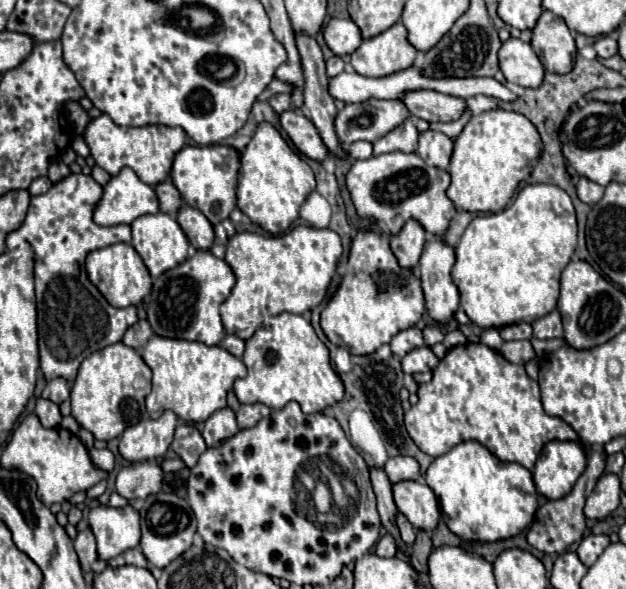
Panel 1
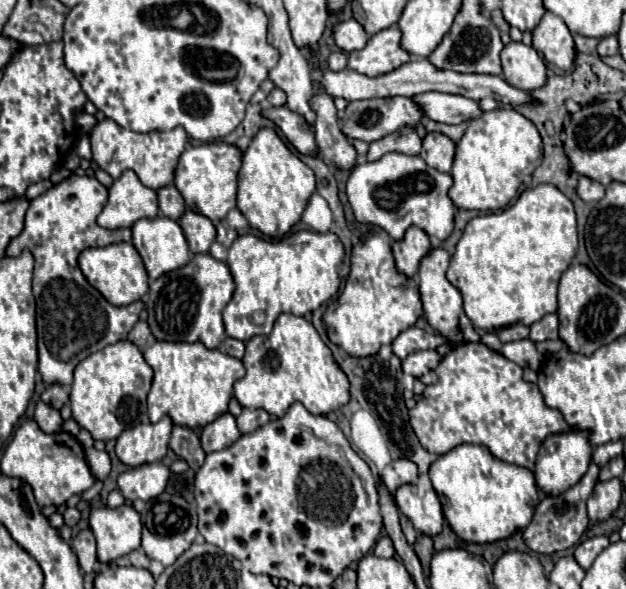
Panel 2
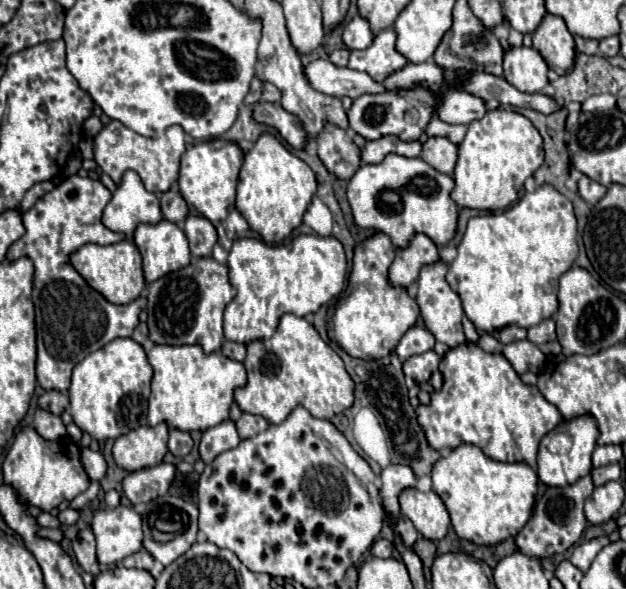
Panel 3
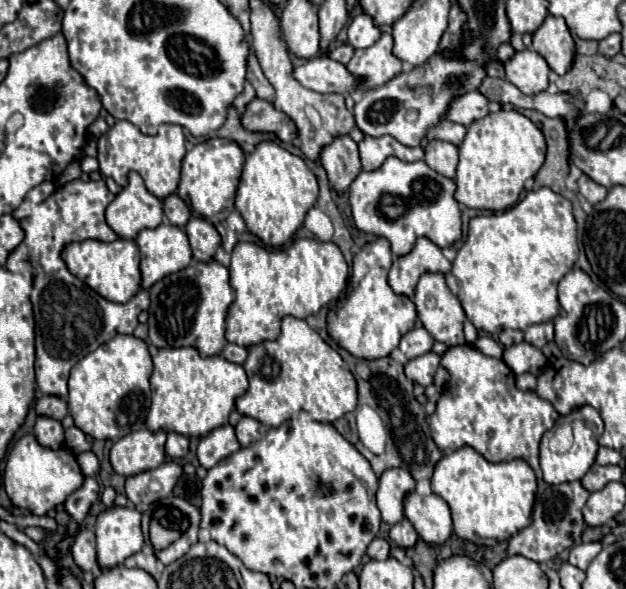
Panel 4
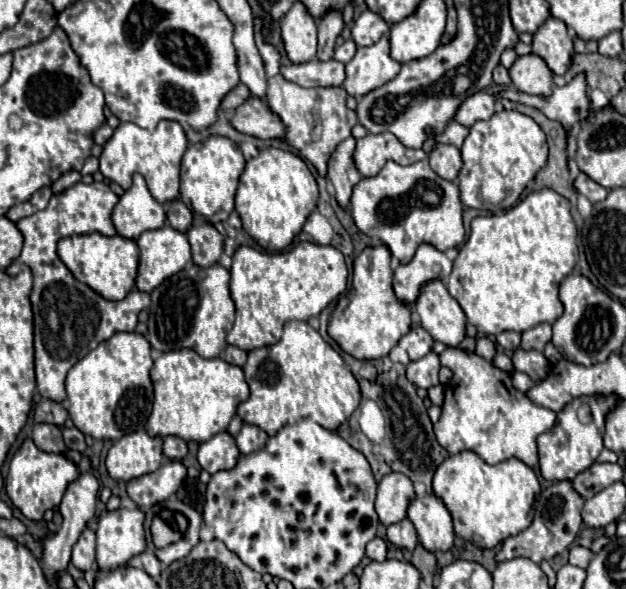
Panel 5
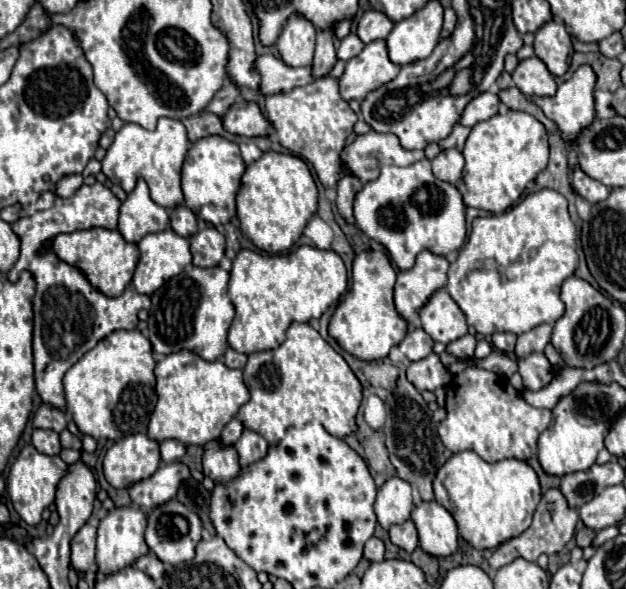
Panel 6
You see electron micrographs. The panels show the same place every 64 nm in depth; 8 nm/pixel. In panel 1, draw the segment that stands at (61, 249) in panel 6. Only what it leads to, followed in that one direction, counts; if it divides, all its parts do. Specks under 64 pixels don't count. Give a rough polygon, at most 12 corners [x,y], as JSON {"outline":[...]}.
{"outline":[[130,244],[86,258],[92,284],[114,308],[140,304],[152,278]]}

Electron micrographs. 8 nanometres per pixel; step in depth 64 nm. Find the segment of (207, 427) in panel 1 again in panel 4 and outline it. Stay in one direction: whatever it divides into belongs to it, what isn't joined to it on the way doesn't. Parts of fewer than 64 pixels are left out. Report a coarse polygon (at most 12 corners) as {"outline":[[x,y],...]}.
{"outline":[[224,424],[200,438],[204,468],[240,448],[234,426]]}

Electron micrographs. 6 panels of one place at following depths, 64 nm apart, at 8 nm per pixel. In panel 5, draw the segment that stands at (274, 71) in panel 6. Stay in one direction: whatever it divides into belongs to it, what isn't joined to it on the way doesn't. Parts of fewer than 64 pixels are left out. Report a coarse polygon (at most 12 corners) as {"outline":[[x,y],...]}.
{"outline":[[318,58],[282,66],[304,88],[332,88],[346,80],[344,64]]}

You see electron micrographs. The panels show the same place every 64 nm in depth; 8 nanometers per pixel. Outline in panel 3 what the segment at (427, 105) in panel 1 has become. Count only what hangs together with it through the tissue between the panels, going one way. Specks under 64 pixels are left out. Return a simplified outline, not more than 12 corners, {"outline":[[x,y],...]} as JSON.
{"outline":[[448,90],[434,116],[448,124],[470,124],[486,114],[484,102]]}

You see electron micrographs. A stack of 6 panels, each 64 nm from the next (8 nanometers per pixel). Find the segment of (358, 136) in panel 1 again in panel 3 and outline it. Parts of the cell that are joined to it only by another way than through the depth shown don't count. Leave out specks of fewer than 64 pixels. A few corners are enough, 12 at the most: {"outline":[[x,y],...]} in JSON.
{"outline":[[426,88],[364,94],[346,112],[364,140],[416,140],[434,114]]}

